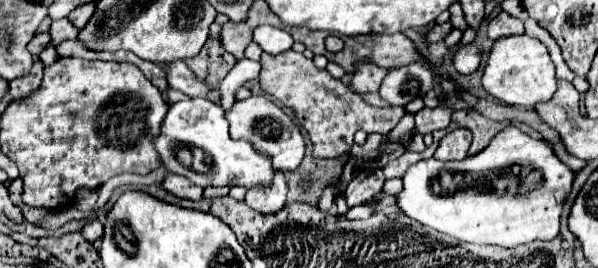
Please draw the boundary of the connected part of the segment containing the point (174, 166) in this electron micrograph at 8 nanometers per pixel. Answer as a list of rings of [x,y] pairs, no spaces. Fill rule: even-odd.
[[[192,98],[192,100],[176,102],[170,106],[170,110],[162,122],[162,132],[154,140],[154,146],[156,146],[158,154],[162,156],[162,164],[170,172],[186,176],[192,184],[196,184],[200,188],[206,188],[206,186],[242,186],[242,188],[250,190],[256,186],[270,186],[272,178],[274,178],[274,168],[272,168],[270,158],[260,154],[252,142],[232,140],[228,134],[228,128],[230,128],[230,124],[228,124],[226,114],[224,114],[220,104],[214,104],[214,102],[204,100],[204,98]],[[192,146],[196,146],[196,148],[200,148],[212,156],[214,164],[212,164],[208,174],[198,174],[190,168],[184,168],[176,160],[178,148],[192,148]]]

